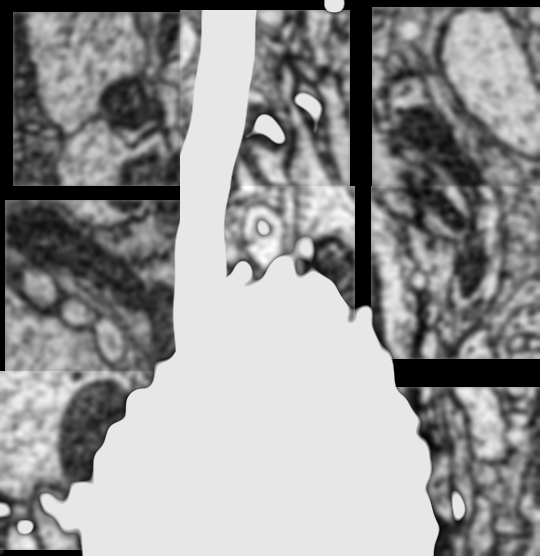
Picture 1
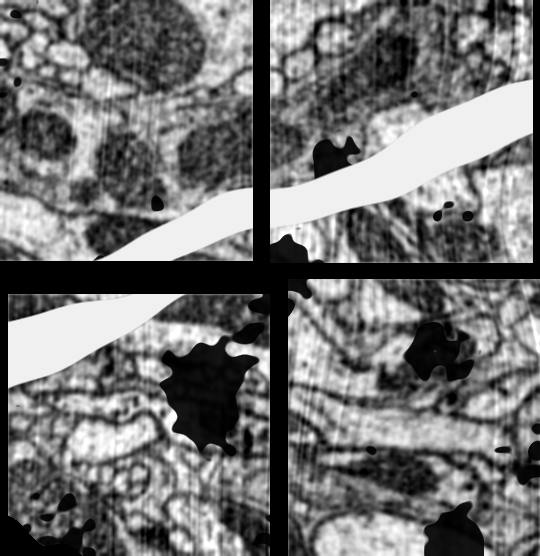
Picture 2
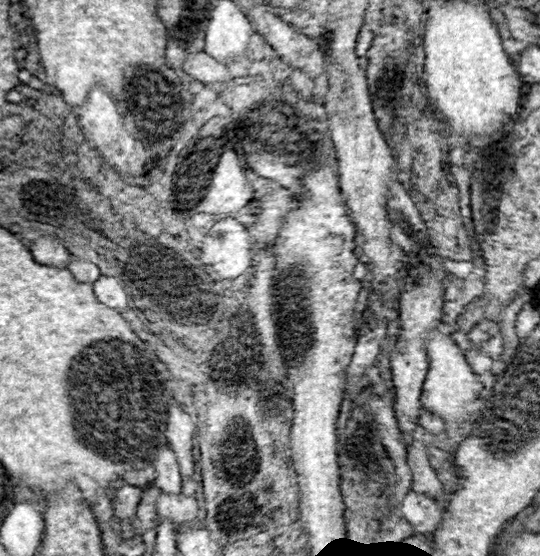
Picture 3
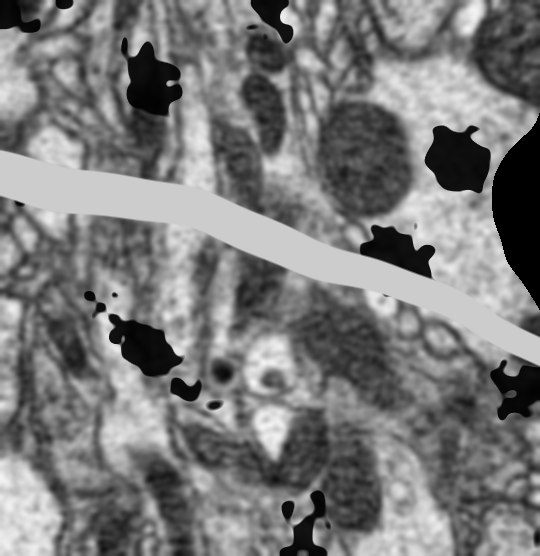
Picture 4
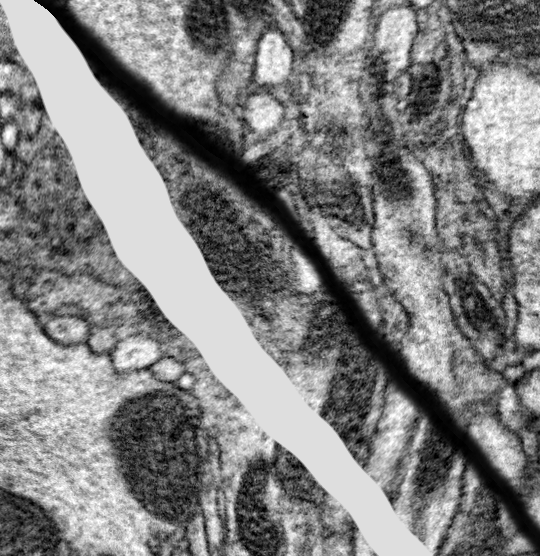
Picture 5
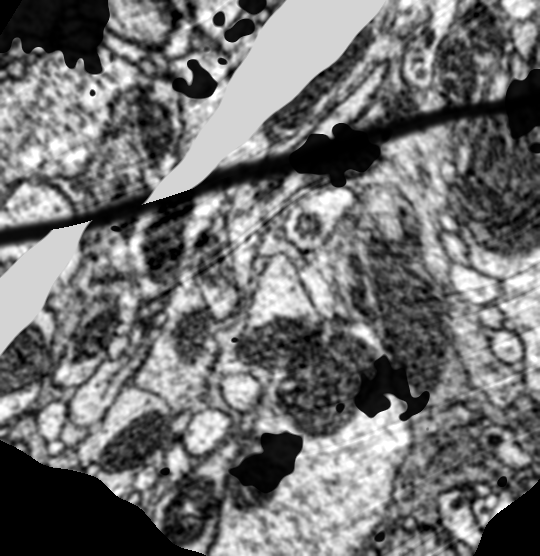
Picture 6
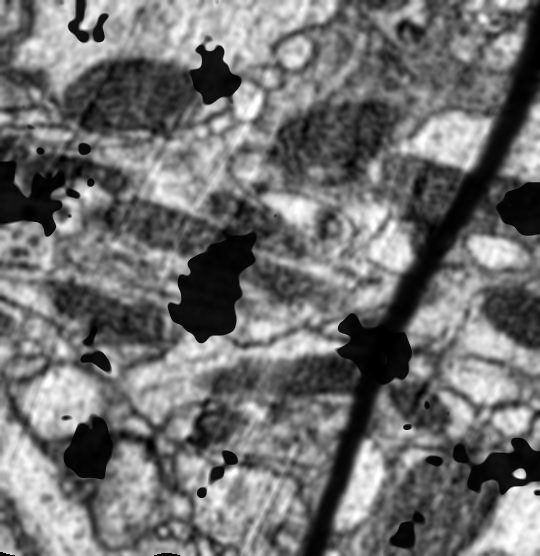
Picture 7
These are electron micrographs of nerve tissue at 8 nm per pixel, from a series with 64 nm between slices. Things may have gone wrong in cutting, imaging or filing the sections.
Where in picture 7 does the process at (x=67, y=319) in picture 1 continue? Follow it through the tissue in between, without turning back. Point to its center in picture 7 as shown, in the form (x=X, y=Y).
(x=266, y=78)

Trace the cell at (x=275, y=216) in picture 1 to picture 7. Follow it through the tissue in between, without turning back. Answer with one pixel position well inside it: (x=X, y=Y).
(x=326, y=226)

